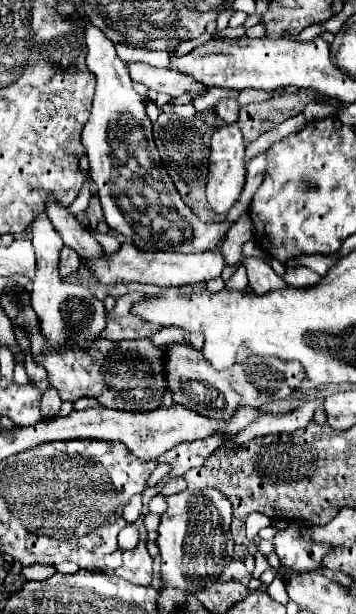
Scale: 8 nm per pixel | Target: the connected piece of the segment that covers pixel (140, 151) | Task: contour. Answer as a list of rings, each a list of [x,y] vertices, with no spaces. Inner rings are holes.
[[[85,25],[85,41],[89,47],[87,67],[97,77],[97,89],[93,97],[91,117],[83,129],[83,147],[87,151],[91,163],[91,177],[99,189],[101,207],[105,213],[107,225],[125,235],[129,241],[139,245],[139,249],[151,251],[177,251],[177,253],[201,253],[215,249],[225,237],[227,229],[239,219],[241,213],[247,211],[255,189],[261,185],[267,169],[267,155],[259,153],[247,163],[247,183],[241,193],[239,205],[231,209],[227,221],[221,223],[201,223],[197,215],[183,203],[177,193],[171,177],[163,169],[159,161],[159,153],[153,141],[153,123],[145,113],[143,99],[135,93],[129,71],[125,63],[117,57],[115,45],[99,33],[97,27]],[[117,121],[127,121],[125,129],[119,129]],[[113,125],[117,127],[119,145],[111,145],[113,141]]]

